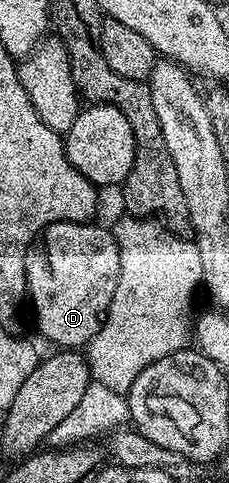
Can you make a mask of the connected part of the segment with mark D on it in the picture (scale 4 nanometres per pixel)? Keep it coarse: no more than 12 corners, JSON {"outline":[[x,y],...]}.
{"outline":[[56,222],[26,265],[38,332],[81,349],[116,294],[98,222]]}

